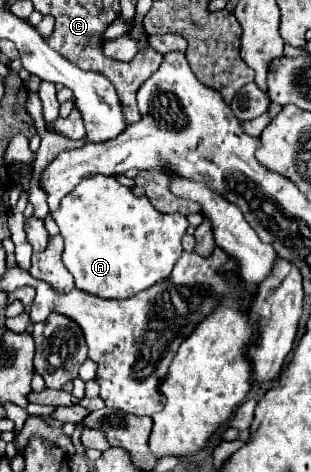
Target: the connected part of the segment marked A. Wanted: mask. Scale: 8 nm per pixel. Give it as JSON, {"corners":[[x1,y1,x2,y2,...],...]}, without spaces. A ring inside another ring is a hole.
{"corners":[[89,177,81,181,65,199,59,211,53,213,65,239,63,263,75,277,75,287,105,299,129,299,151,285,163,281,171,275,177,259,183,255,181,239,189,227,185,215,181,213,161,213,147,197,135,197,129,187,117,183,115,177]]}

